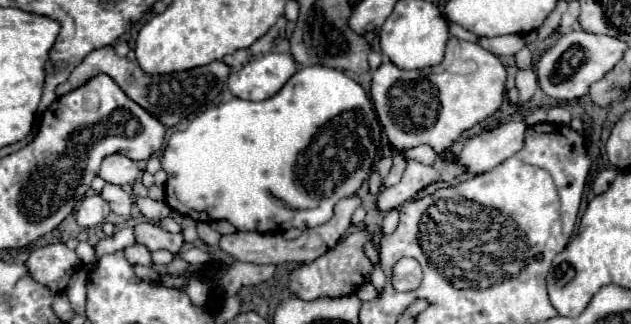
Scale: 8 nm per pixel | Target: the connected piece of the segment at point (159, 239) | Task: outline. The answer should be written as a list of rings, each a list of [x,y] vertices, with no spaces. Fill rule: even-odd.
[[[138,223],[134,227],[136,231],[136,241],[140,245],[146,245],[150,251],[158,251],[158,249],[166,249],[170,253],[178,253],[184,247],[184,239],[182,235],[172,235],[162,231],[156,223]]]

